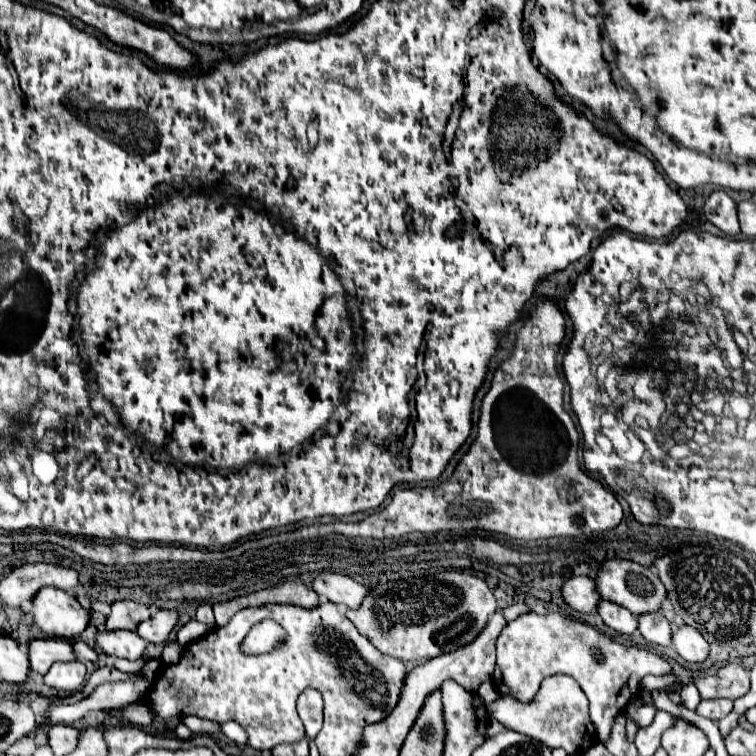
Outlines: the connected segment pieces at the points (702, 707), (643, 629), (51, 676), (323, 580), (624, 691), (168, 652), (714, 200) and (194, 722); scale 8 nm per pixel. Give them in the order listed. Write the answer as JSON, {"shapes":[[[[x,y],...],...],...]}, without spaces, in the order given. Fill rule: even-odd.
{"shapes":[[[[702,700],[696,708],[696,714],[710,720],[722,720],[728,712],[732,712],[732,700]]],[[[660,612],[640,614],[638,616],[638,630],[648,642],[654,642],[654,644],[660,644],[660,646],[670,646],[672,644],[670,624]]],[[[78,660],[72,662],[58,662],[52,664],[48,674],[44,676],[44,684],[56,690],[66,690],[66,692],[76,692],[82,688],[86,678],[86,666]]],[[[320,572],[312,580],[312,590],[322,598],[334,604],[346,604],[348,608],[358,608],[366,596],[366,586],[358,584],[350,576],[336,572]]],[[[530,612],[512,620],[498,636],[498,664],[494,670],[494,686],[500,694],[510,694],[526,704],[536,696],[544,678],[552,674],[568,674],[584,690],[590,702],[590,718],[594,722],[596,734],[602,742],[606,742],[614,718],[624,710],[630,696],[640,692],[640,680],[648,674],[666,676],[670,672],[672,666],[662,656],[652,654],[644,648],[624,646],[598,632],[590,624],[556,612],[550,612],[546,616]],[[592,648],[600,648],[604,652],[602,662],[596,662],[590,656]]],[[[177,640],[172,641],[164,647],[162,660],[166,665],[176,664],[181,659],[183,651],[183,646]]],[[[722,190],[712,192],[710,198],[704,204],[704,214],[724,234],[730,234],[730,236],[740,234],[740,222],[738,222],[736,202],[726,192],[722,192]]],[[[186,718],[184,724],[186,724],[194,734],[216,734],[216,732],[220,732],[220,724],[208,722],[208,720],[202,720],[202,718]]]]}

